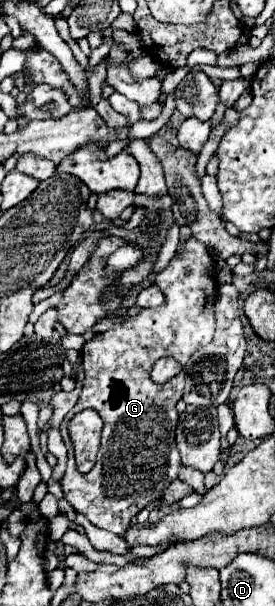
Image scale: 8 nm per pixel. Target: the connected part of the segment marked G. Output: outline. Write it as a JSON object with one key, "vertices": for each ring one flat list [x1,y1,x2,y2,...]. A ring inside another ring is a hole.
{"vertices":[[190,235,182,249,176,251,176,255,170,259,170,263,156,273,156,285,162,289,166,295,166,305,158,309,142,309,136,317,126,319,124,323,116,325,114,329,108,329,104,333,98,333,94,339,84,343,84,385,78,403,74,409,64,417,60,431,62,439,66,443,68,451,66,475,62,479,62,491,64,497,70,501,70,505,86,515,90,523,94,523,100,529,112,531,122,537,122,531,130,525,130,519,144,509,148,503,154,503,162,497,164,489,178,477,178,467,180,467,180,453,174,441,174,429,178,423,178,411,176,403,182,397,184,391,184,379,186,373,178,373,166,383,154,383,150,379,152,365,160,357,172,357,176,359,182,367,188,363,188,359,204,345,208,345,214,337,216,329,216,311,214,311,214,301,218,293,218,285,214,279,214,259,208,253,206,245,198,241,194,235],[82,409,96,409,104,421,102,429,102,439,100,439,100,449,98,449,98,459,96,465,90,473,80,473,76,469,74,461,74,447,68,435,68,423,70,419,80,413]]}

